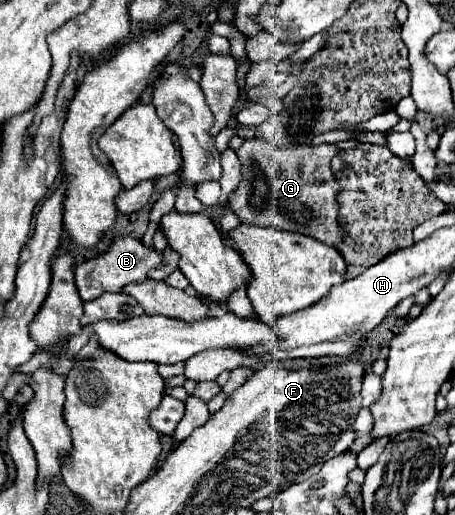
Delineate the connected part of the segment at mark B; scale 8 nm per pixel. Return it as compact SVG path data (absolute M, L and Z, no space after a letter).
M117 235L113 237L109 249L93 259L83 261L75 269L75 283L79 289L79 295L83 301L91 301L99 297L101 293L119 293L127 283L137 283L147 279L147 271L157 267L161 263L161 253L157 249L151 249L143 245L139 239L133 239L129 235Z

